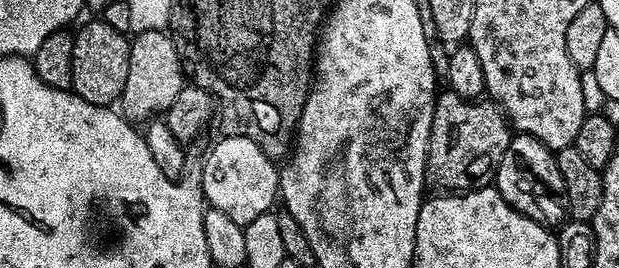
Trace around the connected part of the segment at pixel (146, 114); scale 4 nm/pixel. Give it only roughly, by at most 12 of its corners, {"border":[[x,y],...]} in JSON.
{"border":[[167,30],[130,39],[118,107],[129,123],[163,116],[186,86]]}

